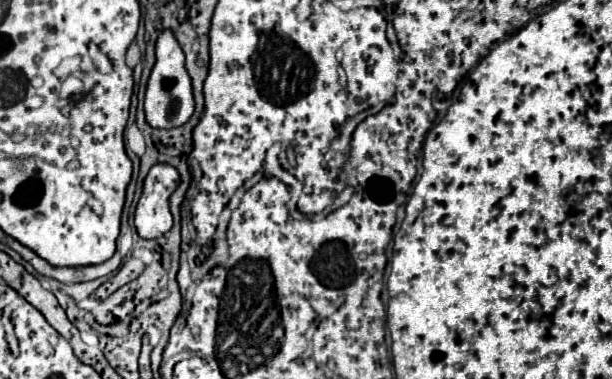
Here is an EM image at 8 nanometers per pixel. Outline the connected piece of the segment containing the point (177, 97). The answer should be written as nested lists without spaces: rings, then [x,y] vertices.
[[[163,30],[157,38],[155,46],[156,62],[149,76],[144,100],[144,112],[147,116],[147,124],[153,128],[177,128],[185,124],[193,110],[193,92],[191,92],[191,78],[185,70],[185,56],[178,41],[171,30]]]

